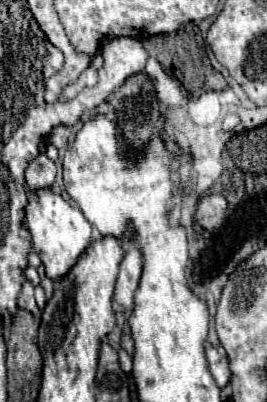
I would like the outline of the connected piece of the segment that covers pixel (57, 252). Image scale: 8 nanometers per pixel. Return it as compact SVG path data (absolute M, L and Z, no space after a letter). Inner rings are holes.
M42 187L42 189L30 191L22 227L26 227L30 231L32 249L40 255L40 259L46 267L46 275L50 279L58 279L64 273L68 273L68 269L76 263L76 259L88 247L88 243L92 239L92 227L86 221L86 217L82 215L82 211L76 205L72 205L70 199L52 191L52 187Z

